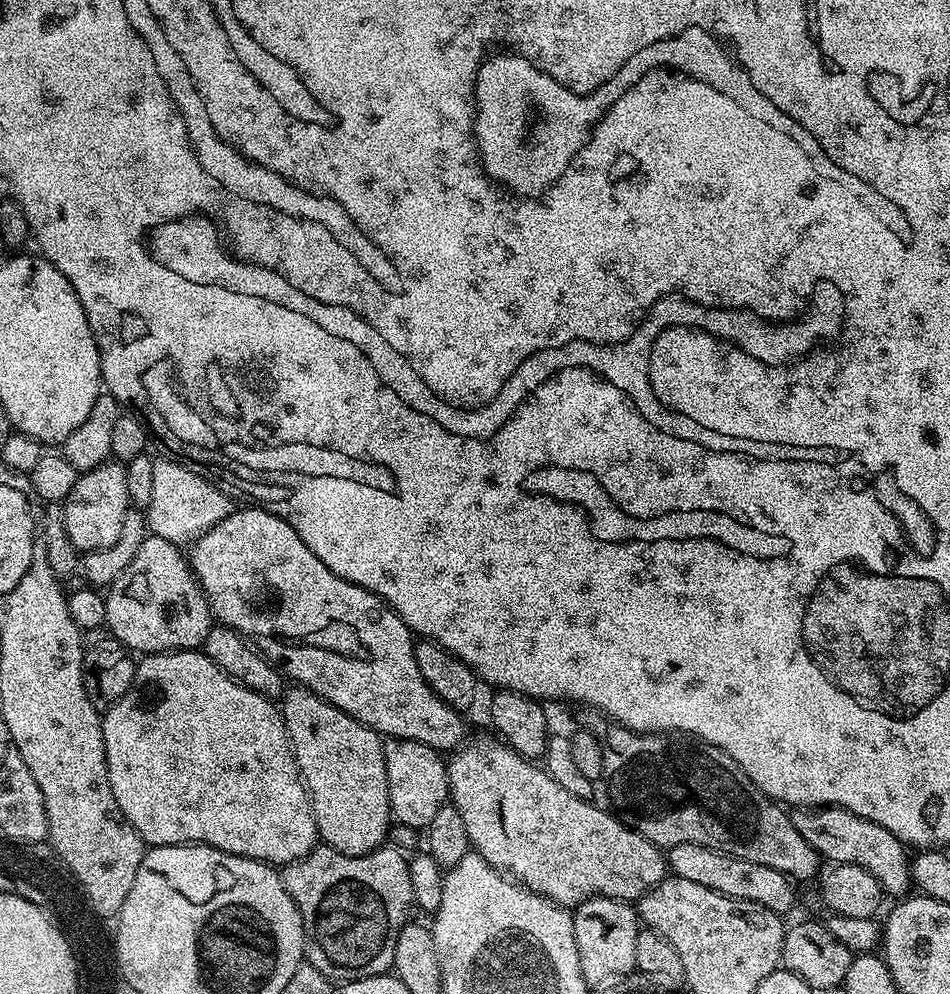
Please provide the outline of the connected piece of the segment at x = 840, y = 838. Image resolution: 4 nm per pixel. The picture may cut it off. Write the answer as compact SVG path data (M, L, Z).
M796 808L791 813L794 826L810 846L825 861L837 864L853 864L862 866L879 882L881 889L892 898L900 898L913 887L910 871L910 856L906 846L890 830L878 826L874 822L864 820L845 808Z

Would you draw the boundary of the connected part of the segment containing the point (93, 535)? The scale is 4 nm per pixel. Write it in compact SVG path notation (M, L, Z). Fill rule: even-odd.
M109 462L89 472L79 473L74 482L74 490L70 490L62 507L68 533L77 550L86 553L95 548L114 546L114 542L122 538L122 522L130 511L124 464Z

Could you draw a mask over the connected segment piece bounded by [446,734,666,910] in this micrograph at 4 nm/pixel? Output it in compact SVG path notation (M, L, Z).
M495 735L471 740L447 757L448 794L462 818L469 845L490 867L569 910L594 896L636 902L664 880L665 853L645 836L626 827L611 811L603 812L592 805L591 799L583 800L570 794L570 790L562 790L539 763L519 756L507 744L498 742Z

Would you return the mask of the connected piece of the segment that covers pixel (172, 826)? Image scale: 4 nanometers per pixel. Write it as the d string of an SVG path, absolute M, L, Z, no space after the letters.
M181 650L145 655L137 663L130 690L126 690L123 698L103 713L102 723L106 766L110 790L114 790L114 802L118 802L118 810L122 810L122 814L130 822L130 826L134 826L145 845L208 844L223 852L261 860L262 863L273 866L292 864L317 847L318 833L312 813L312 801L308 799L308 790L300 779L300 768L296 765L296 756L292 752L292 744L288 741L288 731L279 707L269 697L250 690L239 680L229 678L218 666L214 666L214 662L210 662L204 651Z

